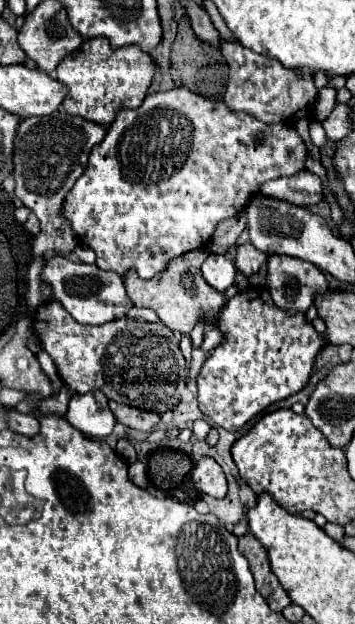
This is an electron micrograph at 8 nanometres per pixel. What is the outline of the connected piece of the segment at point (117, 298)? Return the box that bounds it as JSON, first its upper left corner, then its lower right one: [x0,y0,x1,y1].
[40,255,132,325]

